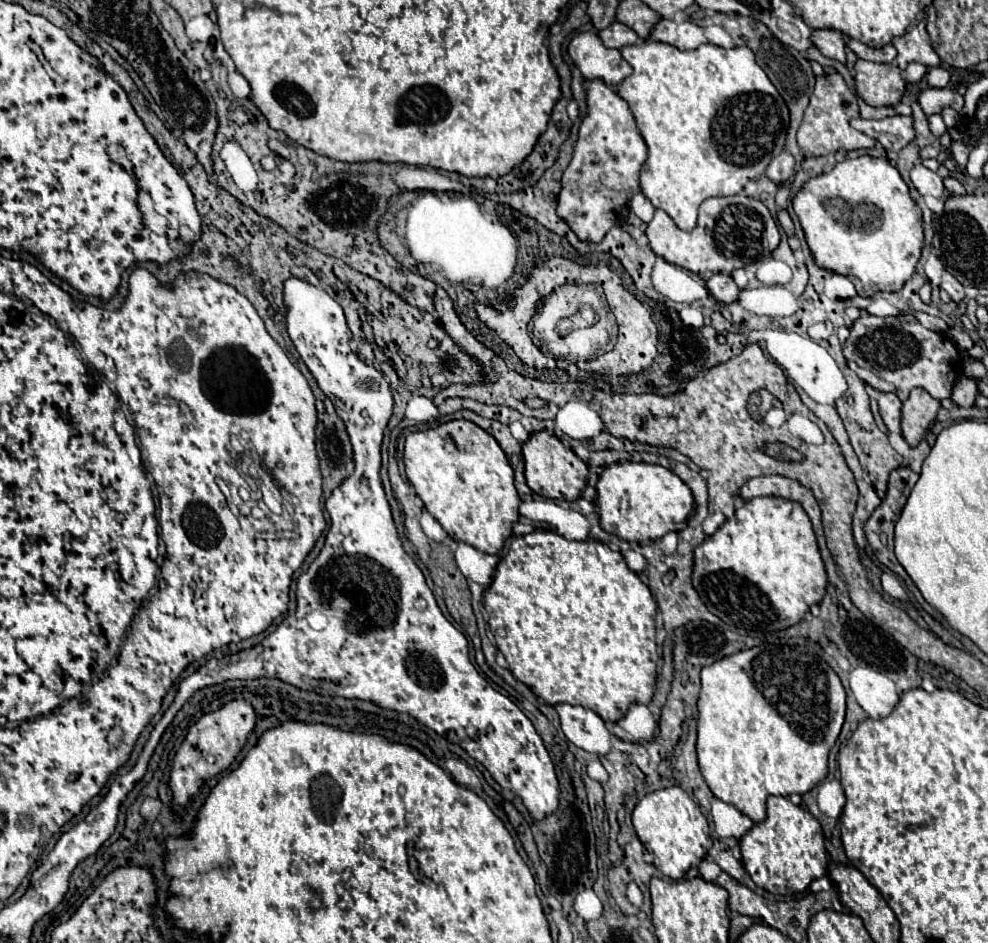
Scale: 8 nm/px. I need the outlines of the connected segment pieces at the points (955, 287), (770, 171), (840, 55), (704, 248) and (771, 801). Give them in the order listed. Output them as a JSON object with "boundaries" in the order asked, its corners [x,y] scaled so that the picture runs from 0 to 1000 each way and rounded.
{"boundaries":[[[[955,290],[955,292],[953,292],[953,302],[951,302],[951,304],[962,313],[962,317],[964,317],[966,321],[976,319],[976,304],[968,298],[968,294],[966,294],[966,292]]],[[[791,160],[789,164],[785,164],[779,171],[779,175],[775,177],[775,188],[779,192],[783,192],[785,196],[789,196],[791,192],[796,192],[802,186],[804,186],[804,169],[802,169],[802,164],[798,164],[798,160]]],[[[824,31],[822,37],[820,37],[820,43],[838,63],[846,63],[846,65],[854,67],[854,63],[856,63],[856,46],[854,46],[854,39],[848,33]]],[[[751,205],[741,209],[721,209],[709,220],[706,239],[700,245],[688,245],[676,226],[664,222],[662,232],[654,241],[658,264],[680,281],[692,283],[700,290],[739,290],[759,279],[777,273],[789,258],[787,241],[771,213],[755,209]]],[[[777,845],[775,869],[751,885],[747,894],[751,902],[751,917],[759,926],[761,934],[783,949],[812,947],[818,943],[820,934],[832,930],[838,922],[830,873],[818,858],[802,854],[796,845]]]]}

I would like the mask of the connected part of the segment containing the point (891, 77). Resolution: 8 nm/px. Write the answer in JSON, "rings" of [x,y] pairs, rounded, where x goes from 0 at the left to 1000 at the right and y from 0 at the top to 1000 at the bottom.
{"rings":[[[868,63],[864,67],[864,88],[868,103],[883,113],[907,111],[917,97],[917,86],[903,67],[897,69]]]}

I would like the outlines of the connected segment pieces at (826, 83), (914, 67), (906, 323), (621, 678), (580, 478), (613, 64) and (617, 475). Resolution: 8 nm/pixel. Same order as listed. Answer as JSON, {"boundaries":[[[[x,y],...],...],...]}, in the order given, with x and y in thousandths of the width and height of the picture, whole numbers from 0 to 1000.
{"boundaries":[[[[842,77],[842,80],[826,82],[826,90],[824,90],[824,99],[820,103],[820,111],[814,120],[814,128],[808,137],[808,154],[810,154],[812,162],[816,166],[830,166],[830,164],[846,162],[848,158],[860,160],[860,158],[883,156],[887,152],[885,147],[877,145],[874,141],[870,141],[870,139],[866,139],[858,133],[858,126],[862,126],[862,124],[868,124],[868,105],[860,97],[860,92],[852,84],[852,80]]],[[[921,67],[921,69],[917,71],[917,75],[915,75],[915,84],[917,84],[919,88],[929,88],[929,86],[935,82],[937,75],[939,75],[939,73],[937,73],[935,69],[931,69],[931,67]]],[[[872,330],[872,334],[860,347],[860,357],[854,364],[852,372],[854,372],[854,379],[856,379],[858,387],[866,385],[860,391],[864,391],[866,396],[868,396],[868,391],[877,391],[879,396],[885,396],[885,400],[889,400],[889,402],[893,402],[897,406],[903,406],[905,417],[911,421],[911,425],[915,425],[925,410],[933,410],[945,423],[953,425],[953,423],[962,421],[968,402],[974,398],[974,381],[972,381],[970,368],[957,355],[937,349],[925,336],[917,336],[917,334],[885,336],[885,334],[879,334],[877,330]]],[[[540,563],[536,567],[526,567],[516,574],[514,586],[506,593],[502,599],[498,618],[490,627],[490,646],[494,650],[494,665],[502,678],[504,690],[512,697],[518,716],[536,729],[536,733],[551,741],[557,748],[565,745],[577,745],[577,748],[589,748],[593,752],[599,752],[605,756],[611,765],[628,765],[636,750],[640,745],[658,745],[662,737],[662,724],[664,724],[664,637],[658,629],[658,625],[648,616],[648,612],[636,603],[632,591],[626,584],[619,584],[615,578],[605,574],[575,574],[569,567],[561,563]]],[[[553,455],[538,459],[536,466],[528,472],[528,483],[530,483],[532,512],[540,523],[553,529],[573,529],[573,531],[581,531],[587,527],[595,510],[595,493],[587,485],[583,485],[579,476],[571,474],[561,459]]],[[[587,35],[575,48],[575,58],[587,73],[593,86],[607,84],[617,92],[623,92],[640,77],[640,71],[628,60],[628,54],[619,54],[603,41],[603,35]]],[[[619,491],[613,493],[603,512],[601,536],[607,546],[607,559],[636,576],[656,576],[672,569],[698,548],[702,540],[700,521],[678,497],[658,491]]]]}

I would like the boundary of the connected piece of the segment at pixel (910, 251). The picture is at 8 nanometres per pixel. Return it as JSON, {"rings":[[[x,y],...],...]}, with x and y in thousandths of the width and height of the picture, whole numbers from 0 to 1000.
{"rings":[[[881,164],[854,169],[852,173],[846,173],[840,183],[818,190],[802,211],[802,220],[814,243],[826,281],[858,294],[870,315],[883,315],[887,309],[911,309],[923,294],[935,258],[933,230],[931,222],[919,207],[919,196],[899,169],[887,169]]]}

